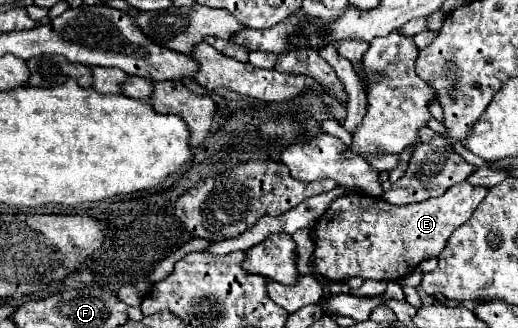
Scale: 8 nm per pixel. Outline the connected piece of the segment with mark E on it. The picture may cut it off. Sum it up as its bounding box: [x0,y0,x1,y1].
[311,182,487,280]

